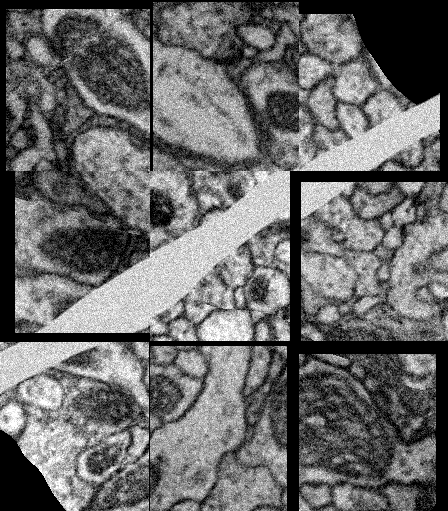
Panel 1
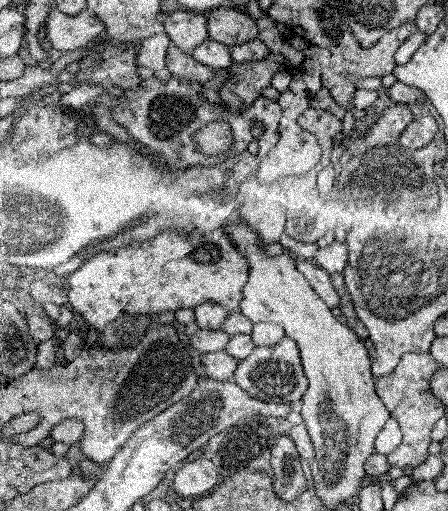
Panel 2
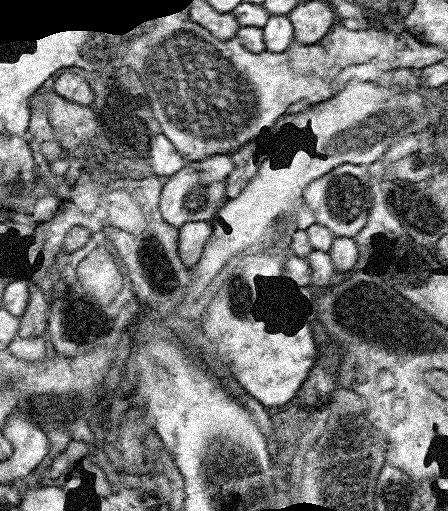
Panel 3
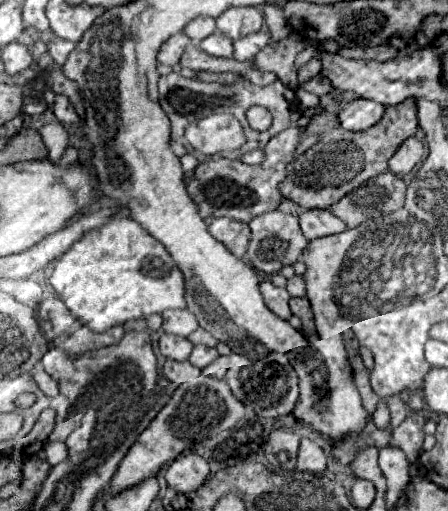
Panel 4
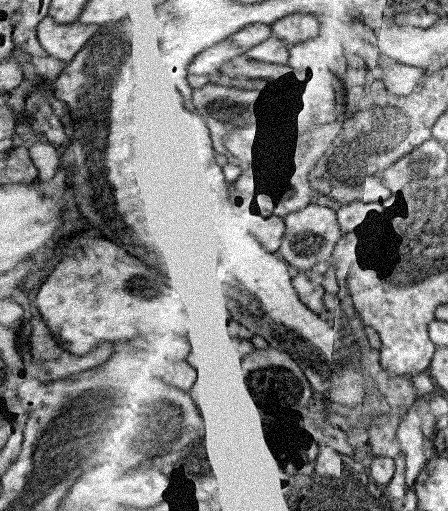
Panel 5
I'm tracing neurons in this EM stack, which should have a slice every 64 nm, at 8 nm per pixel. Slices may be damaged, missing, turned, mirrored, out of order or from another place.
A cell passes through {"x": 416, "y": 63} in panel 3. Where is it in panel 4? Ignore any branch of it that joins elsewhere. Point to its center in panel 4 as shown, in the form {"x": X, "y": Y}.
{"x": 393, "y": 463}

